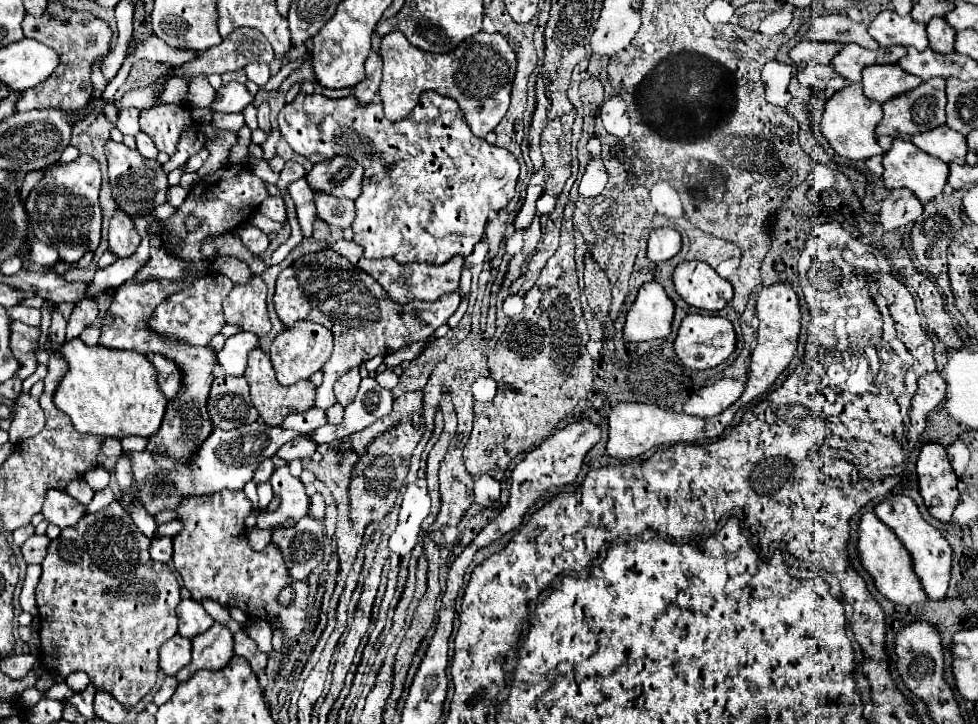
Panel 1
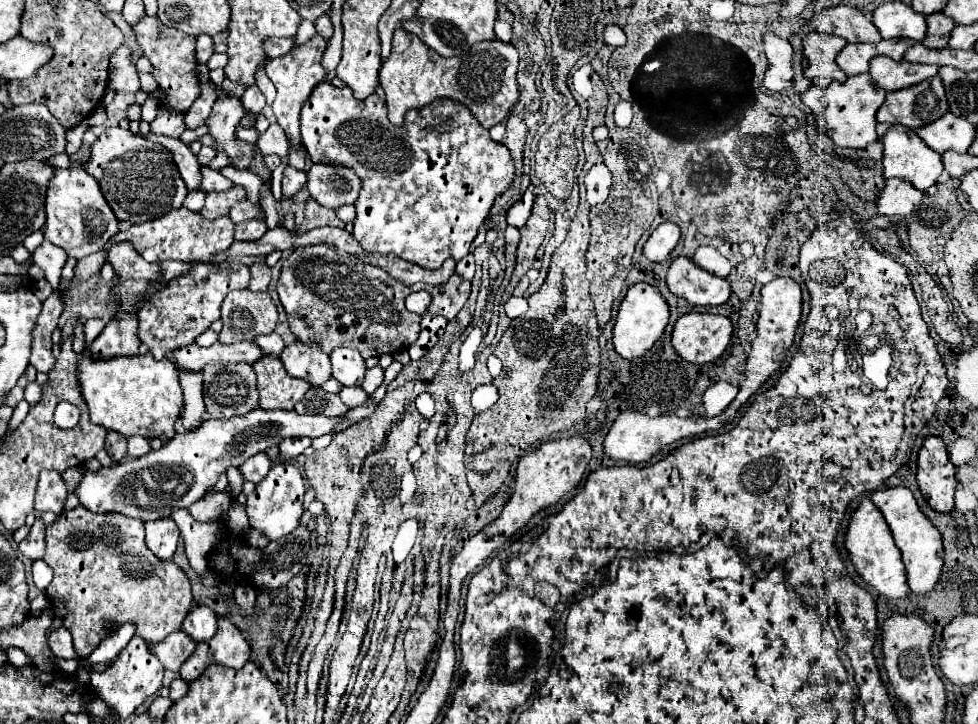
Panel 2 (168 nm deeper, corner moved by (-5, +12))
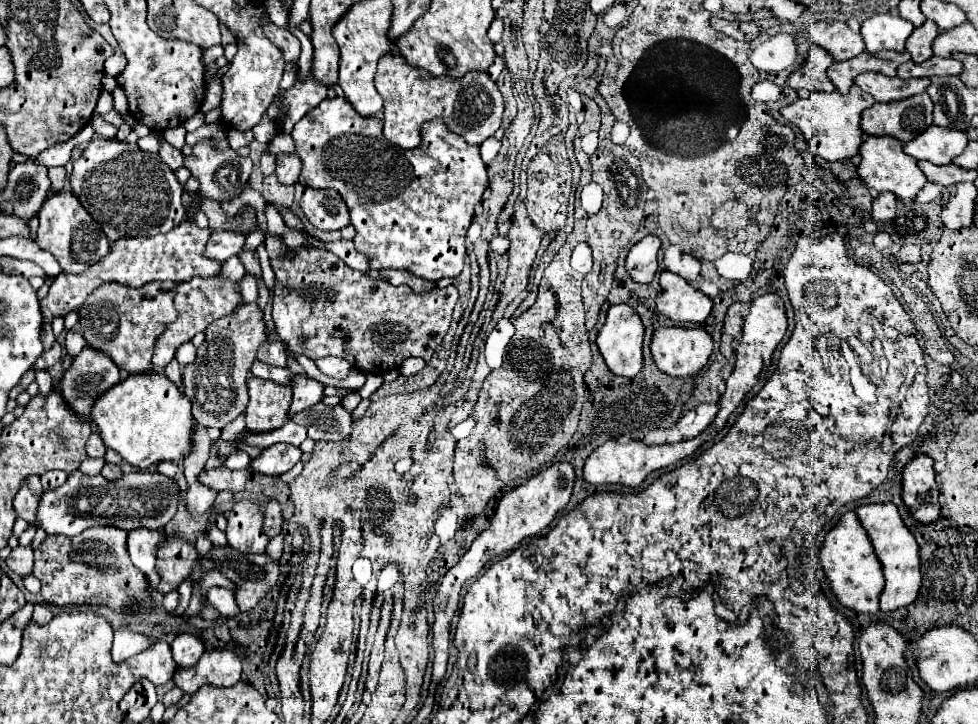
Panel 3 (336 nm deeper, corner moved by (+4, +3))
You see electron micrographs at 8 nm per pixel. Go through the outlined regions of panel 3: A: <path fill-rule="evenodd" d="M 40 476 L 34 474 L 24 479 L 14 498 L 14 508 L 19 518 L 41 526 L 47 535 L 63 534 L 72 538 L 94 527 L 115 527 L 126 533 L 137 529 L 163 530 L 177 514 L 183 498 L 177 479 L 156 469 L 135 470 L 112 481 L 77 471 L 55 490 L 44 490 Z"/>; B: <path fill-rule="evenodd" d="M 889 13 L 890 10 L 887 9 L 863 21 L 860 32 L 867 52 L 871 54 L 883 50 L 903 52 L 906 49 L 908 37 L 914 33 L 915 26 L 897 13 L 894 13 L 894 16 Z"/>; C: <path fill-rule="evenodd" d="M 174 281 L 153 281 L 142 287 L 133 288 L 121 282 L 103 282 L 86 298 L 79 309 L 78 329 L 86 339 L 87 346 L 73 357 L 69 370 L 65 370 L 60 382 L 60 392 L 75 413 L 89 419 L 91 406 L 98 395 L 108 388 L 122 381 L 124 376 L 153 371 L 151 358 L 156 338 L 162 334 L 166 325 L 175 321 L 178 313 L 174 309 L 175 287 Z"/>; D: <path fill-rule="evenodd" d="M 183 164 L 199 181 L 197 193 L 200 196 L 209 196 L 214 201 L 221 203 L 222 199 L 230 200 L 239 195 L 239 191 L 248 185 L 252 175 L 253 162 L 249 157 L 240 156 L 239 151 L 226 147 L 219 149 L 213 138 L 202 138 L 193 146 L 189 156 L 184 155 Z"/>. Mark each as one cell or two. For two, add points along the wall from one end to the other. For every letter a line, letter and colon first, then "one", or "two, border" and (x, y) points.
A: two, border (45, 491), (41, 494), (37, 505), (35, 524)
B: one
C: two, border (87, 345), (103, 351), (124, 375)
D: one

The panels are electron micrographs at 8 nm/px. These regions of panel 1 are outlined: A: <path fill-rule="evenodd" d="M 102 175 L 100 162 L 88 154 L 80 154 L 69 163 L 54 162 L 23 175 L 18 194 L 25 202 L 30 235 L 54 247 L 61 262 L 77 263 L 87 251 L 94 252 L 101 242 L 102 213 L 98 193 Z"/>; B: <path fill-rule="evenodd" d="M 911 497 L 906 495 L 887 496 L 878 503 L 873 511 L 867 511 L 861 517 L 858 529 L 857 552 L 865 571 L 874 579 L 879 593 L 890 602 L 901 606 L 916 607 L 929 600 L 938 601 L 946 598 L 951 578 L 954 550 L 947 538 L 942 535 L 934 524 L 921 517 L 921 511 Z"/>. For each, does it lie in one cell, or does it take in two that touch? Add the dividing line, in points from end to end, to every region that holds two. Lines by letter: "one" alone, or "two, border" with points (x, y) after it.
A: two, border (41, 169), (41, 177), (28, 193), (25, 201)
B: two, border (873, 511), (909, 553), (913, 571), (918, 577), (922, 591), (929, 599)

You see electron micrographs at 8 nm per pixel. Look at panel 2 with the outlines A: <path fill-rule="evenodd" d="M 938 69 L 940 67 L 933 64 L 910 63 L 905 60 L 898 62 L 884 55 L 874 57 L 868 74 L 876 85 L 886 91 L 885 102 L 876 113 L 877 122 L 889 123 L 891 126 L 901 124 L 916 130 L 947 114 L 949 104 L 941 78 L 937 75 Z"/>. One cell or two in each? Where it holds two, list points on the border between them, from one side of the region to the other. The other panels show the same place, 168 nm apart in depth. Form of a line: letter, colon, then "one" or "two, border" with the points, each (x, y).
A: two, border (936, 75), (934, 74), (913, 85), (886, 92)

